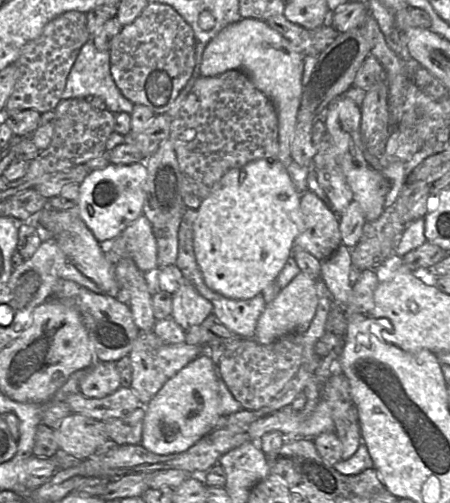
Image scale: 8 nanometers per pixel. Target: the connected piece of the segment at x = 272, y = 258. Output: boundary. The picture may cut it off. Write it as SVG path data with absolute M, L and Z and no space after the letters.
M258 159L228 171L203 201L194 222L194 252L206 285L232 299L250 299L275 281L302 231L301 194L279 160Z

